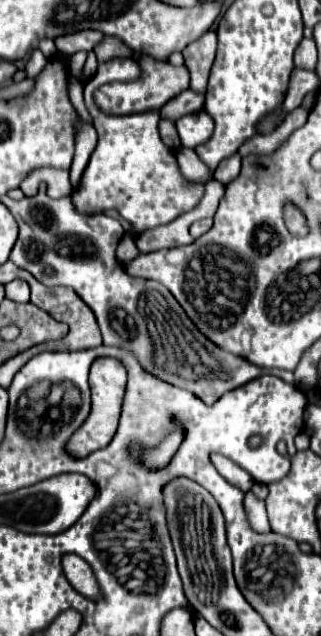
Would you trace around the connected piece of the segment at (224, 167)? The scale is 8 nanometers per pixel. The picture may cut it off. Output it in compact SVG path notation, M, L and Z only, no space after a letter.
M235 154L233 158L225 158L225 162L221 162L215 170L215 180L219 180L221 184L229 184L237 178L239 174L239 154Z

